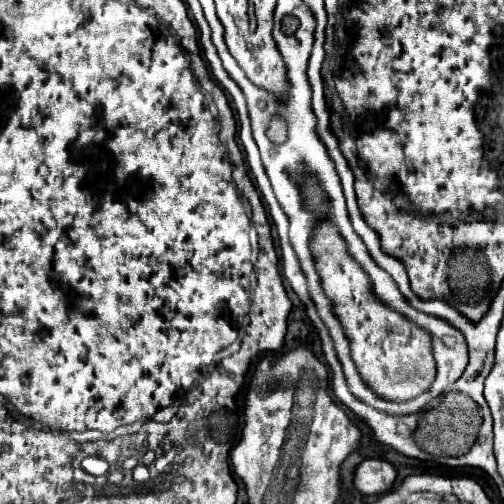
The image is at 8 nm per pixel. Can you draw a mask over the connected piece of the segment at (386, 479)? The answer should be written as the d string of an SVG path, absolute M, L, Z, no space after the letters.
M368 458L364 460L354 474L354 486L364 496L386 494L396 480L396 468L388 460Z

